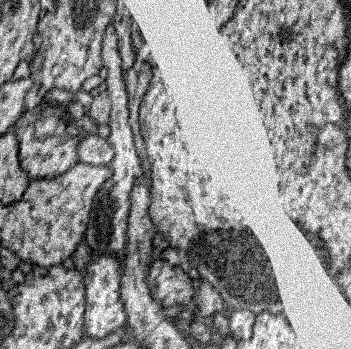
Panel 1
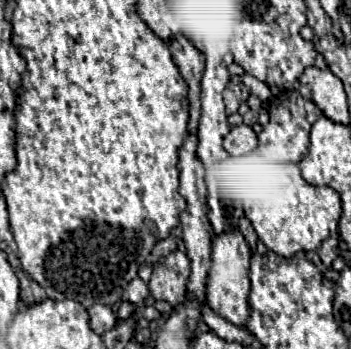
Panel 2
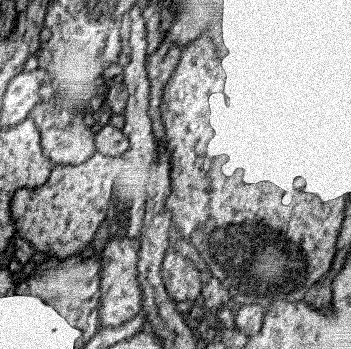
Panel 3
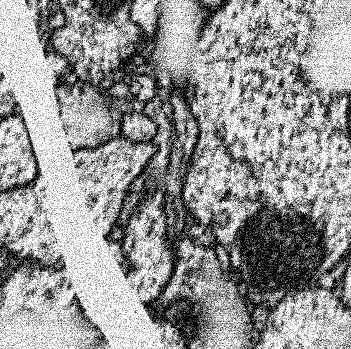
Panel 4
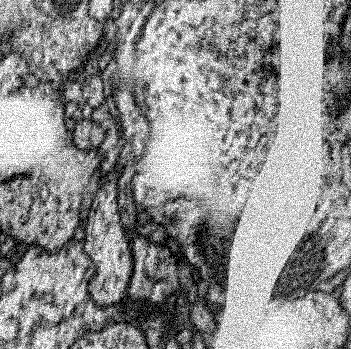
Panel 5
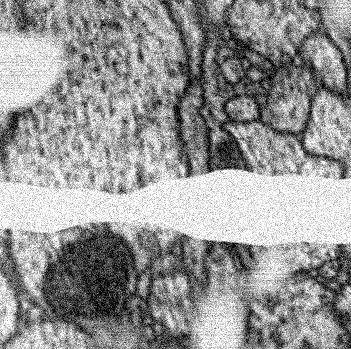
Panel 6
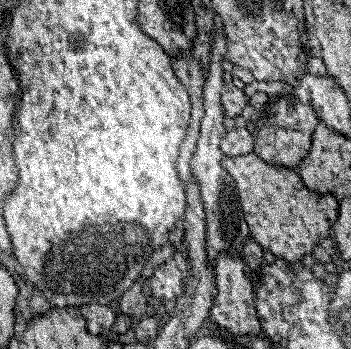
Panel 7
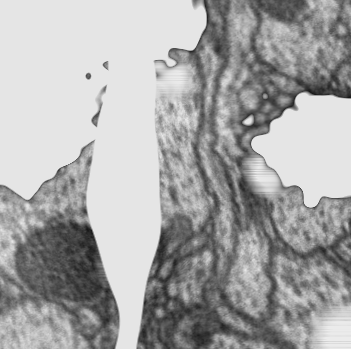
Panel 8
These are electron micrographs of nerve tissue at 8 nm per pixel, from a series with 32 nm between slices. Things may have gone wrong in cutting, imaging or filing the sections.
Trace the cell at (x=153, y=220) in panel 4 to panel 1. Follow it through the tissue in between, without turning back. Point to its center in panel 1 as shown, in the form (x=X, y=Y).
(x=104, y=314)

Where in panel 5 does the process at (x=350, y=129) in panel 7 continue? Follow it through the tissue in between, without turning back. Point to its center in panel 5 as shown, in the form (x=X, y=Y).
(x=8, y=76)

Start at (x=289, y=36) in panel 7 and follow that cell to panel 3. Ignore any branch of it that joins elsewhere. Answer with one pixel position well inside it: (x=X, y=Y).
(x=85, y=25)

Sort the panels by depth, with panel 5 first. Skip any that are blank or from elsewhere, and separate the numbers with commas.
5, 4, 6, 8, 2, 3, 1, 7

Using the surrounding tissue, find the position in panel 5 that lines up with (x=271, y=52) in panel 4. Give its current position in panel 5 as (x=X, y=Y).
(x=225, y=51)

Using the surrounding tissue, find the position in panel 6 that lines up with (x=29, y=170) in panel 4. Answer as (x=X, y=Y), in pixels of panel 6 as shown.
(x=311, y=141)

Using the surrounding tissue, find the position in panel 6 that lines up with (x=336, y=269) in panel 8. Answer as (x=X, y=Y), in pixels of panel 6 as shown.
(x=314, y=285)

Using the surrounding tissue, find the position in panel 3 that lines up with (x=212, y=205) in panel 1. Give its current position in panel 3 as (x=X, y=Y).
(x=232, y=194)

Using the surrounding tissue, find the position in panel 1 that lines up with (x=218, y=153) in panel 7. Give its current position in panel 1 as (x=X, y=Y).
(x=116, y=162)

